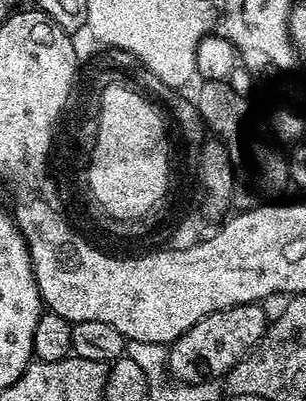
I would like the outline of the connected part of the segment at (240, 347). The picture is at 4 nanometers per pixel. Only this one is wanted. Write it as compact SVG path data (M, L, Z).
M264 305L232 306L214 314L208 314L199 324L187 328L168 347L167 370L176 381L211 382L224 379L232 366L237 366L254 350L265 334L267 317Z

